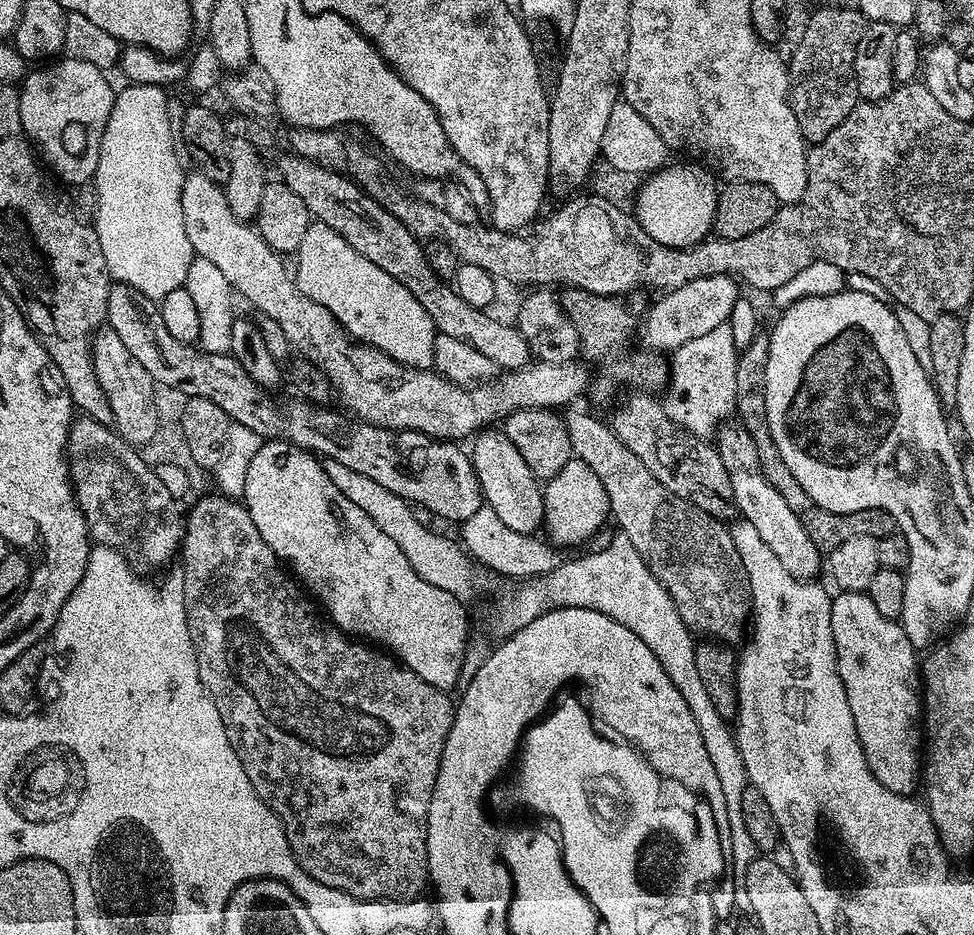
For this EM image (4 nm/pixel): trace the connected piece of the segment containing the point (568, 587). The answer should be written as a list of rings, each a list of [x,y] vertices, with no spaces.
[[[616,534],[605,548],[600,548],[589,556],[580,556],[577,560],[565,559],[553,572],[521,579],[511,586],[513,588],[506,589],[497,598],[496,609],[492,612],[492,628],[500,638],[513,636],[515,632],[522,630],[522,626],[530,626],[534,618],[555,608],[585,608],[601,612],[614,622],[620,622],[626,630],[638,634],[638,638],[642,638],[642,642],[650,646],[654,658],[662,662],[662,670],[666,670],[670,682],[674,682],[678,694],[682,694],[686,706],[690,706],[690,714],[694,714],[694,722],[698,722],[698,730],[702,734],[702,746],[706,746],[706,754],[710,754],[710,763],[718,773],[722,799],[726,802],[726,818],[730,822],[732,896],[745,914],[751,913],[750,894],[746,894],[746,870],[758,859],[758,853],[742,818],[742,793],[750,787],[746,762],[742,762],[742,754],[736,745],[736,737],[729,721],[718,714],[710,702],[710,695],[702,686],[695,662],[698,644],[693,633],[682,622],[662,582],[658,582],[654,574],[650,574],[646,562],[642,562],[642,556],[638,554],[638,550],[634,550],[634,542],[630,542],[630,538],[622,534]]]

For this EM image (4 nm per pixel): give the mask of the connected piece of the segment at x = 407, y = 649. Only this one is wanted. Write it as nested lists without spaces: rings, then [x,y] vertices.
[[[284,440],[264,442],[254,458],[249,459],[242,503],[254,526],[258,526],[262,542],[274,550],[287,571],[311,593],[327,619],[341,632],[387,650],[404,667],[418,674],[422,682],[430,682],[430,686],[452,690],[459,685],[459,672],[470,643],[468,612],[460,605],[463,604],[461,597],[430,586],[426,578],[418,578],[394,538],[382,534],[382,530],[374,526],[374,518],[354,506],[354,502],[330,482],[330,474],[326,474],[323,463],[313,453]]]

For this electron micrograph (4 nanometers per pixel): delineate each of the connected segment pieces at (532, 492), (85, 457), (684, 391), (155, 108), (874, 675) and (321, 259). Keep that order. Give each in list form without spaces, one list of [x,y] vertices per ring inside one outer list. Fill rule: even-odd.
[[[494,430],[481,431],[471,441],[473,444],[470,447],[474,474],[480,483],[483,503],[492,508],[511,530],[528,536],[539,533],[544,522],[544,490],[541,481],[536,479],[530,466],[526,466],[503,430],[490,431]]]
[[[76,418],[72,421],[72,428],[68,431],[68,447],[66,455],[68,458],[68,471],[72,477],[72,488],[76,491],[76,501],[82,510],[82,514],[86,518],[86,526],[88,527],[88,535],[96,544],[104,544],[108,548],[119,548],[128,560],[128,563],[141,574],[152,574],[148,572],[156,572],[159,568],[164,568],[172,560],[172,555],[177,555],[178,549],[181,547],[184,539],[185,521],[180,520],[180,512],[178,509],[178,501],[172,497],[170,490],[166,490],[166,486],[162,486],[162,482],[158,479],[155,467],[150,463],[147,464],[142,457],[139,456],[137,449],[125,442],[121,436],[116,435],[115,431],[107,424],[99,424],[87,418]]]
[[[728,323],[676,349],[670,358],[669,382],[662,398],[667,417],[693,436],[711,437],[719,424],[735,413],[737,358]]]
[[[128,84],[124,89],[116,92],[116,101],[112,104],[110,118],[106,122],[106,130],[102,134],[102,146],[98,154],[98,166],[94,177],[96,184],[96,220],[94,227],[98,234],[98,242],[102,242],[102,258],[106,258],[108,275],[118,284],[125,284],[142,294],[146,294],[151,300],[159,301],[170,290],[178,290],[184,287],[186,270],[190,270],[190,262],[194,259],[194,253],[190,246],[190,238],[186,238],[186,226],[182,223],[182,186],[186,168],[180,165],[180,160],[176,157],[178,152],[178,140],[174,135],[174,124],[168,121],[168,96],[163,87],[159,84]]]
[[[837,591],[832,596],[830,626],[832,627],[832,637],[834,638],[838,674],[842,678],[846,702],[850,702],[850,714],[854,714],[854,726],[858,730],[858,738],[860,739],[860,745],[862,745],[862,754],[866,754],[866,762],[870,766],[874,778],[878,782],[882,782],[882,786],[886,786],[886,790],[890,790],[899,796],[912,796],[915,793],[916,783],[918,788],[922,780],[922,676],[918,671],[917,649],[912,647],[910,638],[906,638],[904,625],[890,618],[882,618],[882,613],[874,607],[874,602],[870,602],[868,595],[863,592]]]
[[[319,222],[309,223],[306,238],[302,238],[302,246],[295,252],[294,260],[294,279],[298,290],[318,306],[324,306],[330,314],[334,314],[336,321],[353,341],[377,348],[406,368],[428,370],[433,367],[434,342],[438,333],[434,322],[430,322],[430,314],[422,310],[422,302],[418,302],[418,298],[414,298],[414,294],[410,294],[410,290],[406,290],[402,282],[390,278],[386,270],[378,270],[374,262],[362,258],[362,254],[358,254],[358,250],[354,250],[354,246],[346,242],[346,238],[330,230],[330,226]]]

